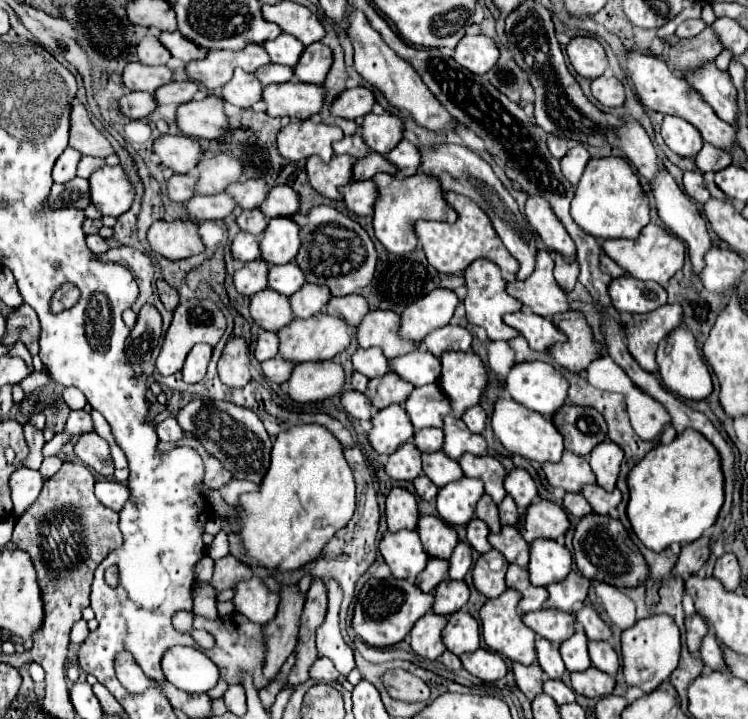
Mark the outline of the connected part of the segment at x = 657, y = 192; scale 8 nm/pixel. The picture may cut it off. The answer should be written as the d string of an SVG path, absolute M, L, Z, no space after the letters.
M663 171L657 175L657 179L651 183L653 187L653 195L655 195L655 209L657 209L657 215L659 219L665 223L665 227L677 235L681 241L687 243L687 249L689 249L689 259L691 259L691 273L693 275L701 275L703 267L705 267L705 253L713 247L711 243L711 237L709 237L709 229L707 229L707 223L697 207L697 203L687 197L679 187L677 183L673 181L673 177L669 175L669 171Z

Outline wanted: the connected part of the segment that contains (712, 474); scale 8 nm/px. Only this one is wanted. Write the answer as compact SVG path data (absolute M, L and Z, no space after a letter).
M683 431L671 443L653 447L629 473L629 505L627 517L637 539L651 551L665 551L673 543L685 545L697 541L717 519L717 513L723 505L723 473L719 465L719 453L715 447L697 431Z

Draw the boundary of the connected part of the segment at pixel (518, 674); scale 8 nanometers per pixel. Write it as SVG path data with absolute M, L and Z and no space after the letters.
M513 663L513 673L515 673L515 683L517 687L527 695L529 701L533 701L535 695L541 693L541 683L543 683L543 671L539 667L539 663L531 663L531 665L521 665L521 663Z

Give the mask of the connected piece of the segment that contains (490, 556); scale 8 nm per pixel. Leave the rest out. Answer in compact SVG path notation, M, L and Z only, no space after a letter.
M495 549L483 553L475 567L473 567L473 585L479 593L483 593L487 599L499 597L507 587L505 587L505 573L507 573L507 559Z

